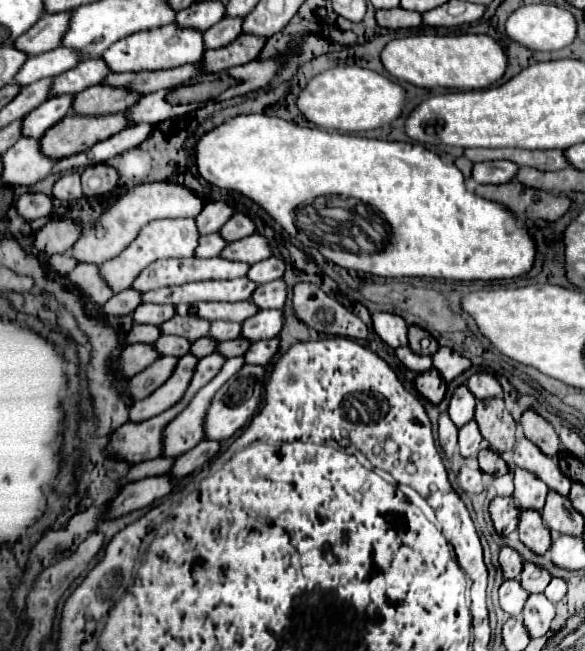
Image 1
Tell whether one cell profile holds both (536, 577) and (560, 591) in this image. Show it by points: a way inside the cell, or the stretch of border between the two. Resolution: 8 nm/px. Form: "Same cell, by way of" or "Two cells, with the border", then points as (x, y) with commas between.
Two cells, with the border (544, 594), (544, 591), (546, 590), (546, 587), (550, 584), (552, 577)

